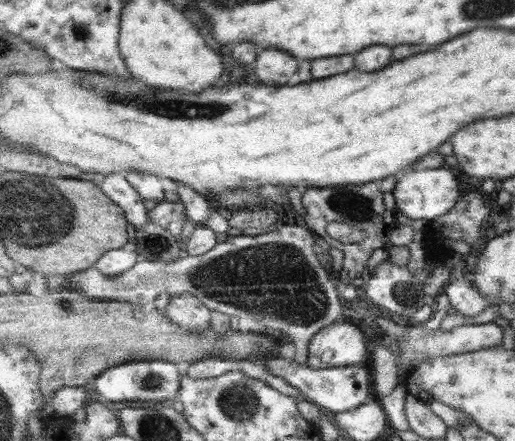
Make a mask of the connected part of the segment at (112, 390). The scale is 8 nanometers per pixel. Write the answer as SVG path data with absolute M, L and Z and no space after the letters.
M130 361L103 370L95 378L95 390L100 398L107 403L124 402L124 400L143 400L164 405L165 400L172 400L172 398L174 398L174 401L178 400L182 370L181 365L172 361Z

